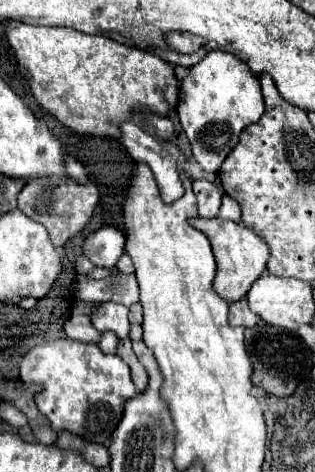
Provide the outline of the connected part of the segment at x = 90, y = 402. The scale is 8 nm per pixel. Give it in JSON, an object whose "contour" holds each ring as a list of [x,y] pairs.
{"contour":[[[66,337],[32,347],[20,363],[20,379],[28,385],[38,385],[34,403],[38,411],[48,417],[50,427],[54,431],[70,431],[78,437],[84,437],[90,443],[100,443],[100,445],[110,443],[110,435],[120,423],[122,407],[126,399],[136,395],[134,383],[130,379],[130,367],[118,355],[106,355],[94,343],[78,343]]]}

